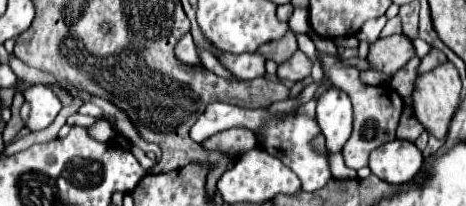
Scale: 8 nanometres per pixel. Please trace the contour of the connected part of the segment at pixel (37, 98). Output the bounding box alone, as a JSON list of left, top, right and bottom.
[24,86,62,132]

